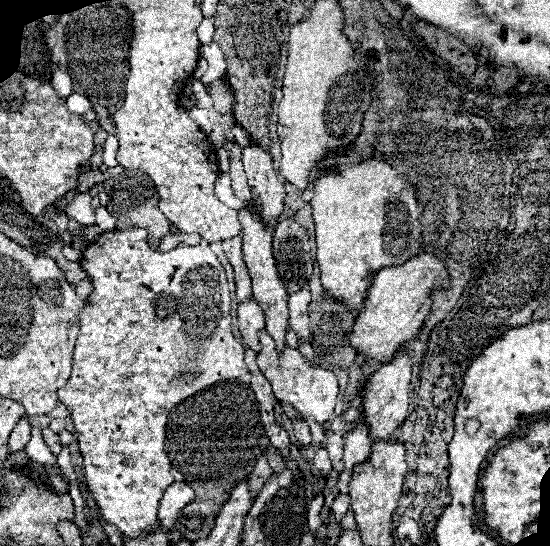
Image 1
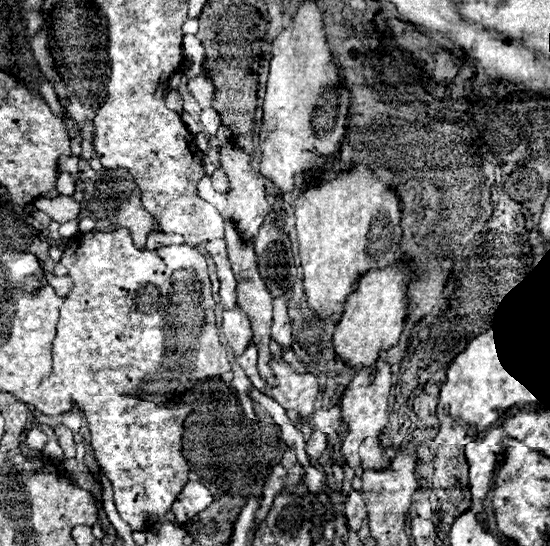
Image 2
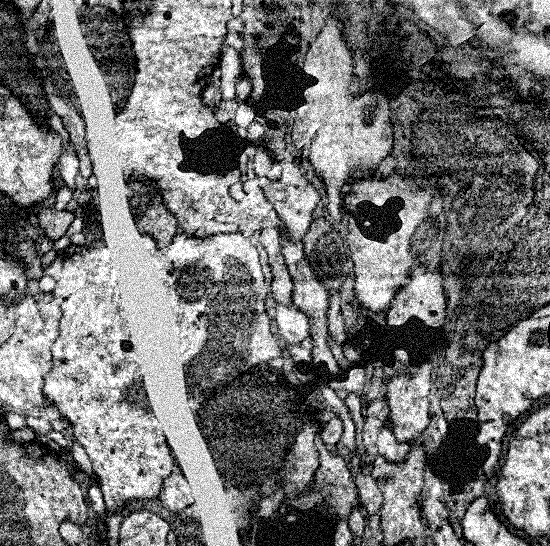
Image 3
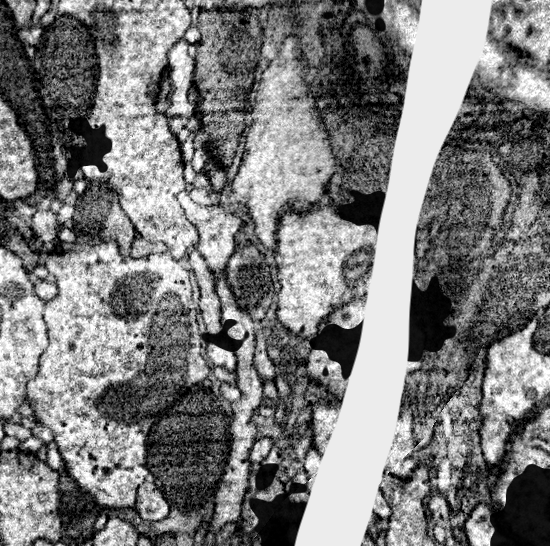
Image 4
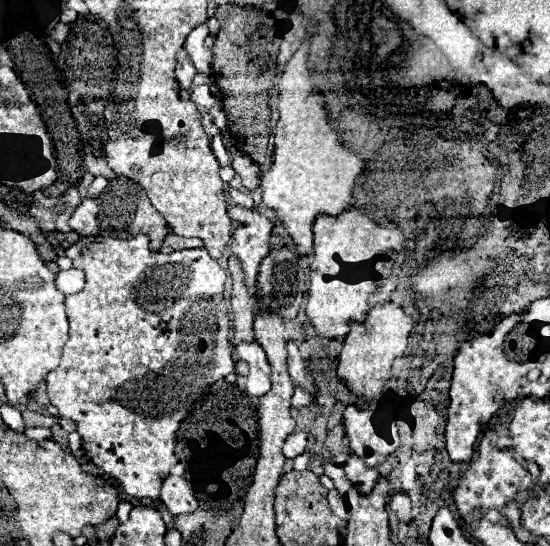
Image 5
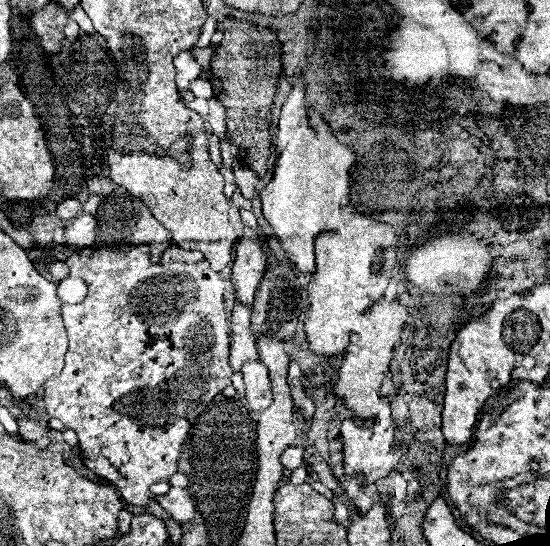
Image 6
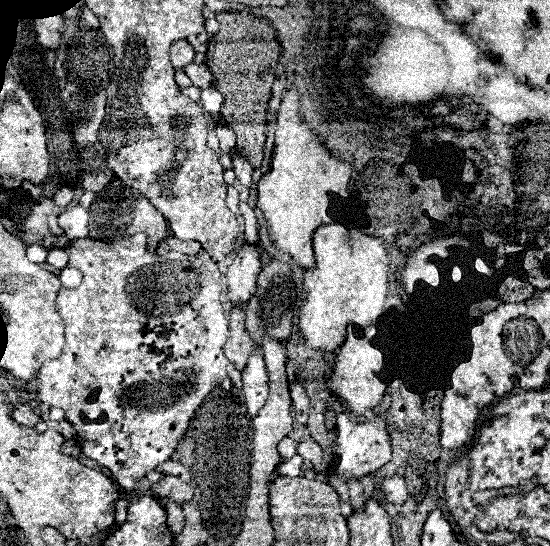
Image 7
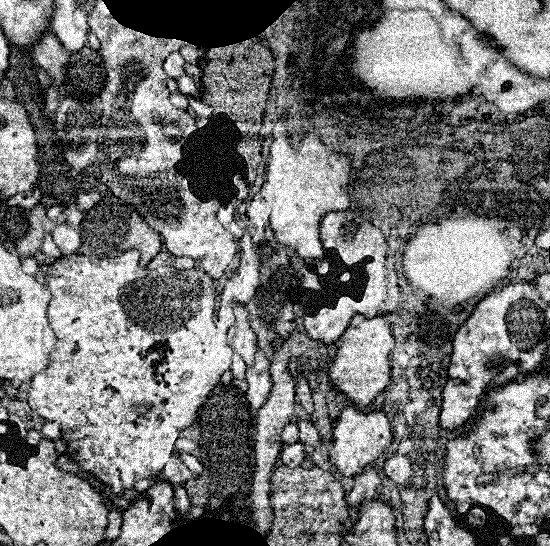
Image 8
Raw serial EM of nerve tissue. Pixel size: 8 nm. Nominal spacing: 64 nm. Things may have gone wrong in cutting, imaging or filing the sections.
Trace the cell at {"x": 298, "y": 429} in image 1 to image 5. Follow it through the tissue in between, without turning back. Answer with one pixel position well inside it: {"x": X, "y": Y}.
{"x": 295, "y": 445}

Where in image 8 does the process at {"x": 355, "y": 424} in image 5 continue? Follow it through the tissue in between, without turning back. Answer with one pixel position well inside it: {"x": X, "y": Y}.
{"x": 358, "y": 440}

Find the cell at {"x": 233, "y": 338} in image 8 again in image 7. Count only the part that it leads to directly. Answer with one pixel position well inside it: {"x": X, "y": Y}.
{"x": 240, "y": 347}

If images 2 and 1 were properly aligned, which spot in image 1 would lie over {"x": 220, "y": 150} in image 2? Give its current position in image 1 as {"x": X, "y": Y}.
{"x": 236, "y": 152}

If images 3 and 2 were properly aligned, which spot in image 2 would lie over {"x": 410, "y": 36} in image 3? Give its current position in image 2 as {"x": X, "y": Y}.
{"x": 389, "y": 31}

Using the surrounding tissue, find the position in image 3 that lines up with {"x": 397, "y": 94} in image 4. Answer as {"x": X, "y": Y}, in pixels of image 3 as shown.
{"x": 456, "y": 77}

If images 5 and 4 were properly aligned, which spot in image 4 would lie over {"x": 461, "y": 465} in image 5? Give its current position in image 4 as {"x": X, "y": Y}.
{"x": 493, "y": 459}

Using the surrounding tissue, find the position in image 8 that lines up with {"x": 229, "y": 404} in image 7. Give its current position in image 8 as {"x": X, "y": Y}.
{"x": 234, "y": 390}

